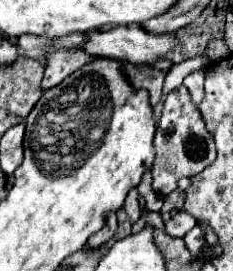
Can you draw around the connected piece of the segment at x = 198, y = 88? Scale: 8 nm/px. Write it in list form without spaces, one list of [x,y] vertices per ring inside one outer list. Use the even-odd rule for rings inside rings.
[[[195,71],[195,73],[187,75],[183,85],[189,89],[193,103],[199,105],[203,101],[203,71]]]

